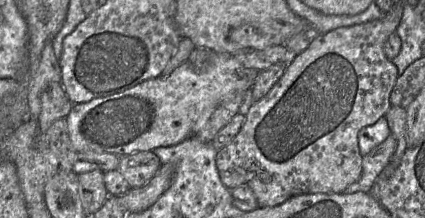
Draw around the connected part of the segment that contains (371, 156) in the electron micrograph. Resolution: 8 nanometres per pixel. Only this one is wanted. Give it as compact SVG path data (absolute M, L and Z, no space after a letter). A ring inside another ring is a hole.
M385 117L371 126L362 128L358 134L358 142L363 156L362 174L357 182L346 188L343 192L345 194L370 193L377 177L390 163L397 147Z

